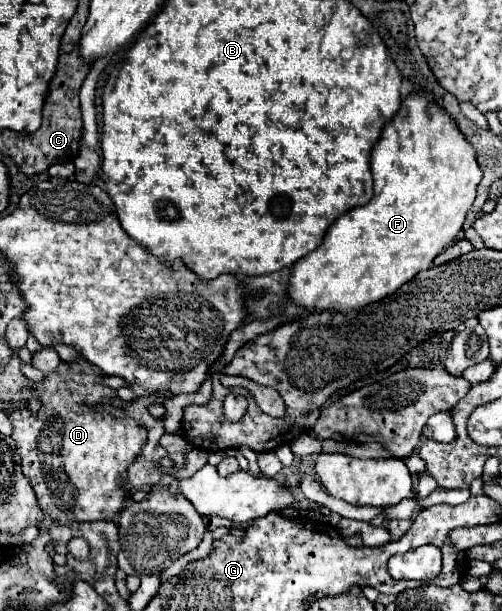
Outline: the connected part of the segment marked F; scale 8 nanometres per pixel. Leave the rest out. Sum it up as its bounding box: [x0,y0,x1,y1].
[289,94,481,312]

